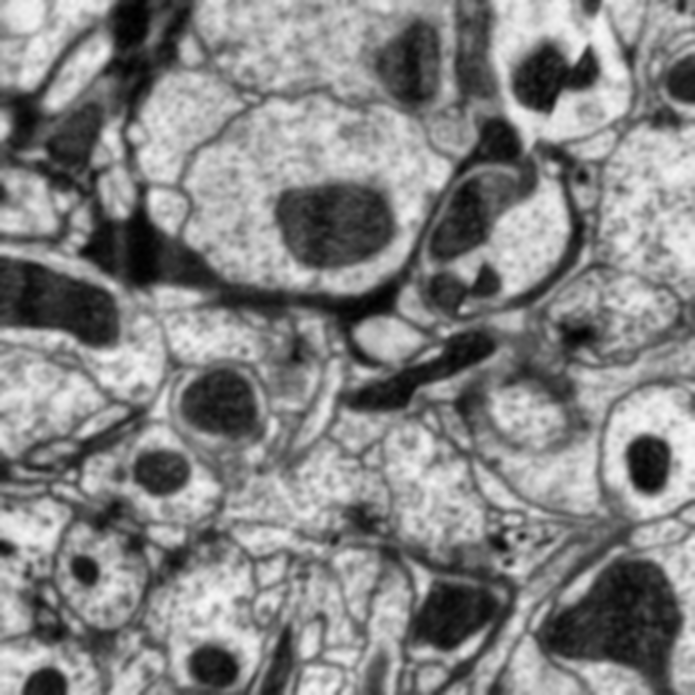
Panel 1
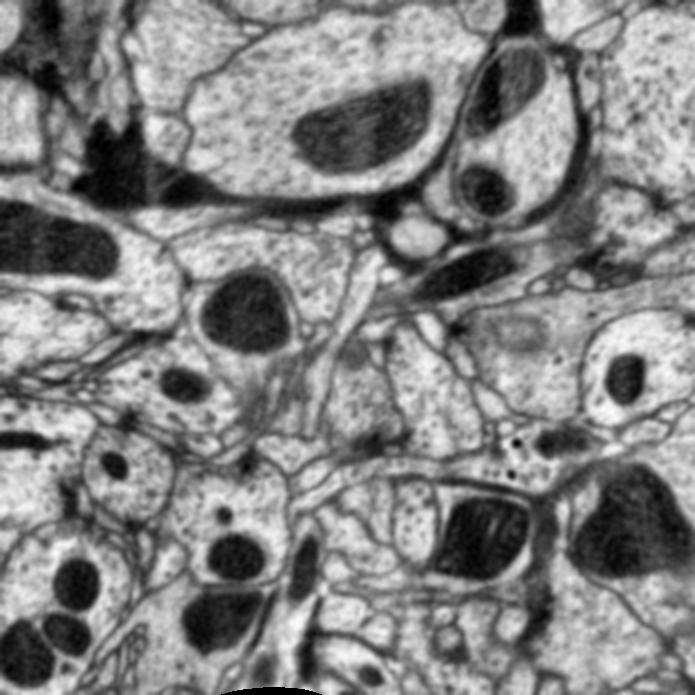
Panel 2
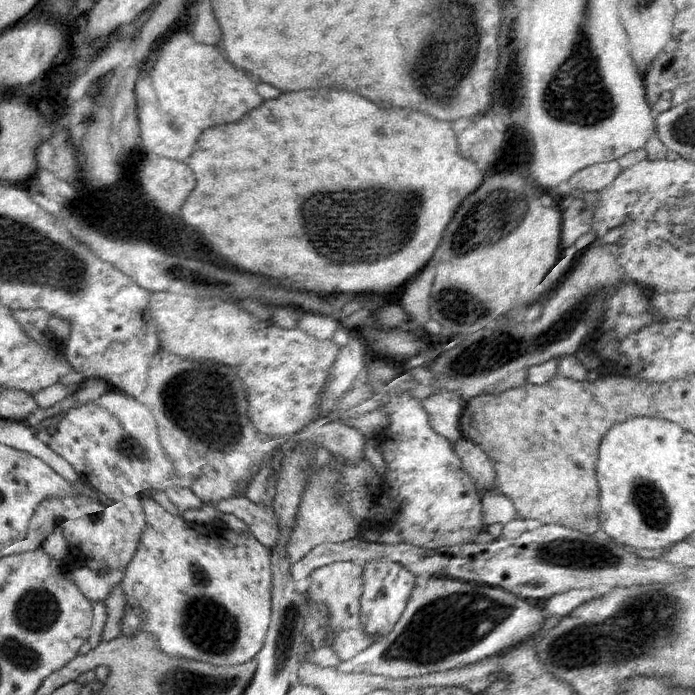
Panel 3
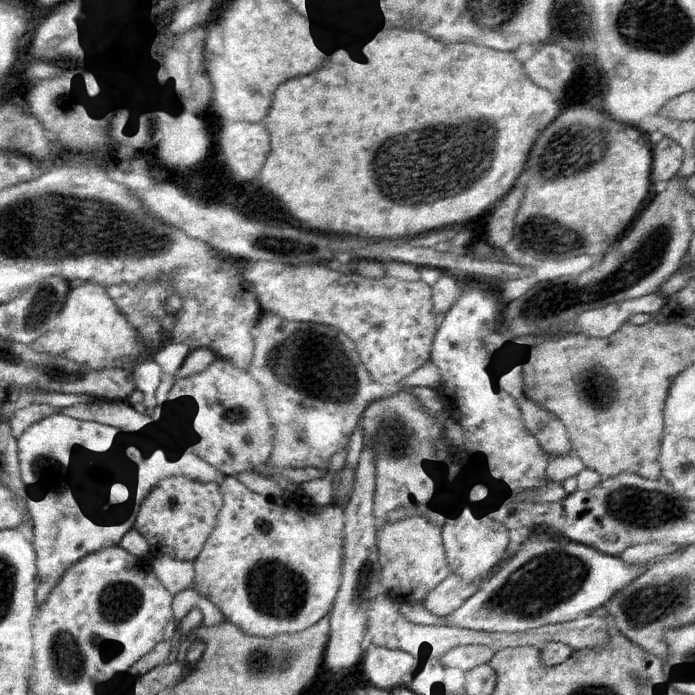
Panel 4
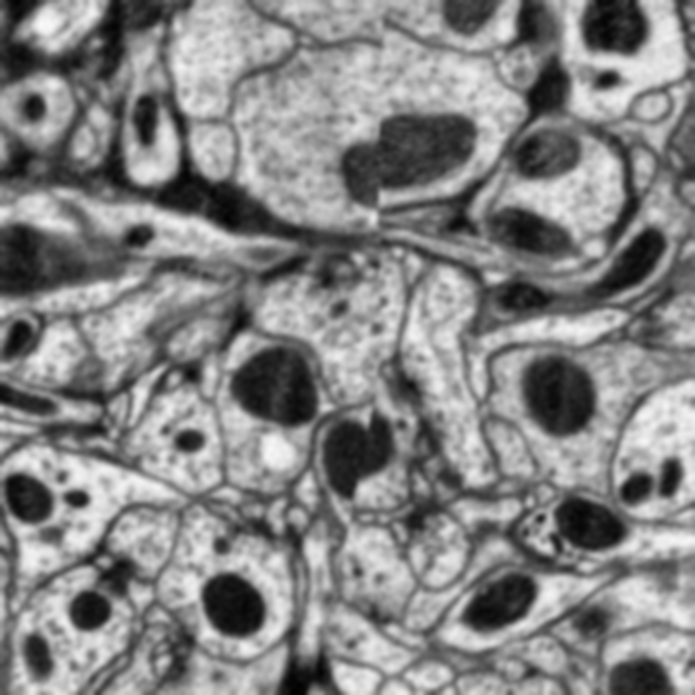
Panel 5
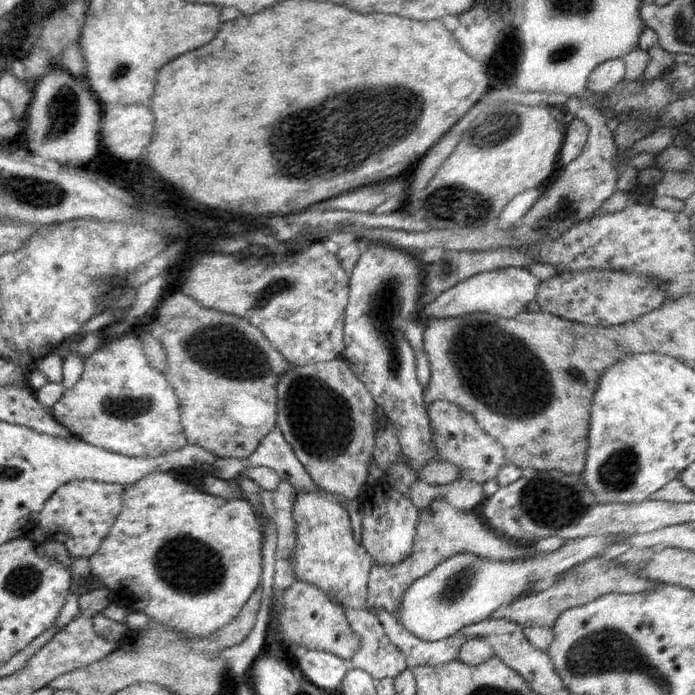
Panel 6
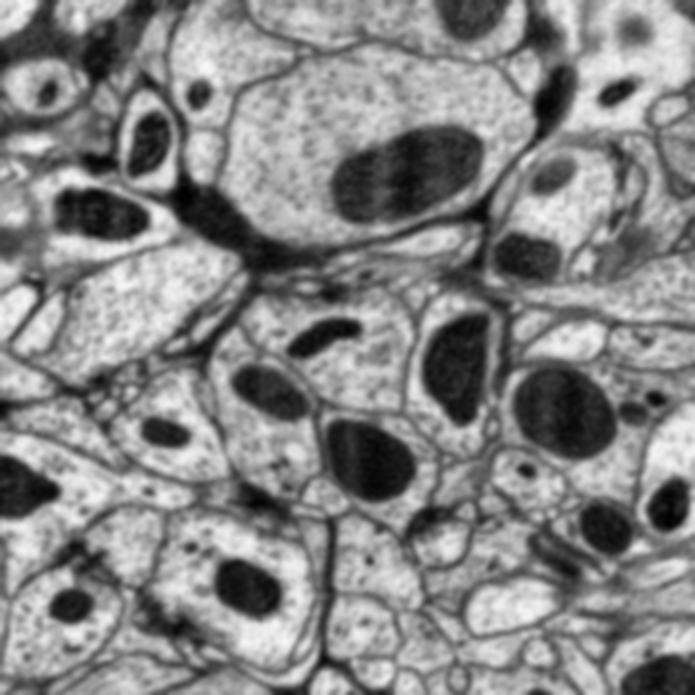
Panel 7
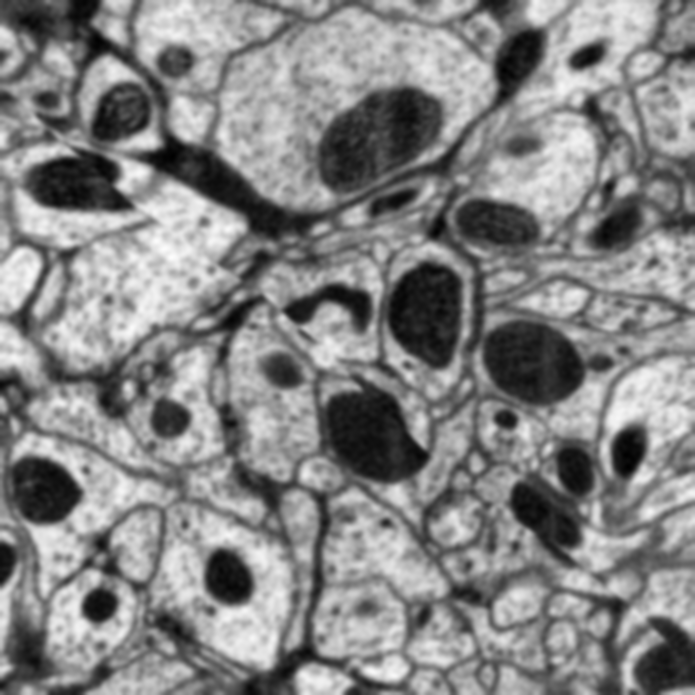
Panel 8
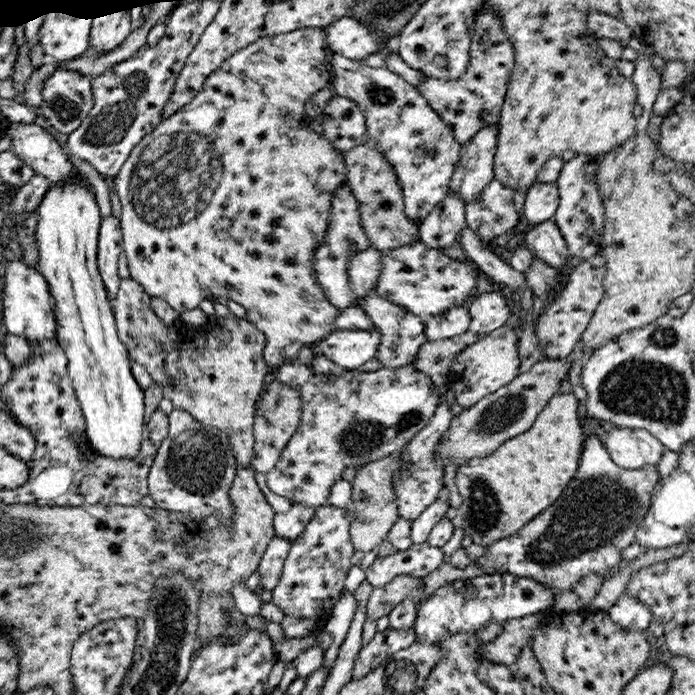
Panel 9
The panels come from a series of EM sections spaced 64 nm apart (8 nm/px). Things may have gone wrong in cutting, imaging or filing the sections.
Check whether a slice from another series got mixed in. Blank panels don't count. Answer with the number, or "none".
9

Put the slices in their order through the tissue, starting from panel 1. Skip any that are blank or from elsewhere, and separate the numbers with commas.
1, 2, 3, 4, 5, 6, 7, 8

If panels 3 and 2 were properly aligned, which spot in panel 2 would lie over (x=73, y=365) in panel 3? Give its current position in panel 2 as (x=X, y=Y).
(x=107, y=328)

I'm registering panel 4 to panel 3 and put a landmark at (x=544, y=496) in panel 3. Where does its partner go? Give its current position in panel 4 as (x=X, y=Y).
(x=609, y=445)

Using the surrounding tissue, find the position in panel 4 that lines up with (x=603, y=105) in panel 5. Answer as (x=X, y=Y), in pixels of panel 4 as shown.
(x=640, y=103)

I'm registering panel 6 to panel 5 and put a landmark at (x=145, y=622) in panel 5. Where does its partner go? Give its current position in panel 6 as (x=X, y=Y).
(x=81, y=592)

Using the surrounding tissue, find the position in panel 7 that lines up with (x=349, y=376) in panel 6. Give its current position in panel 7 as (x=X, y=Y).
(x=405, y=427)

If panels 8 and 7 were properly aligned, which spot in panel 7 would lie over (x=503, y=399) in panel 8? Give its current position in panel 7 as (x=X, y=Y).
(x=529, y=451)

